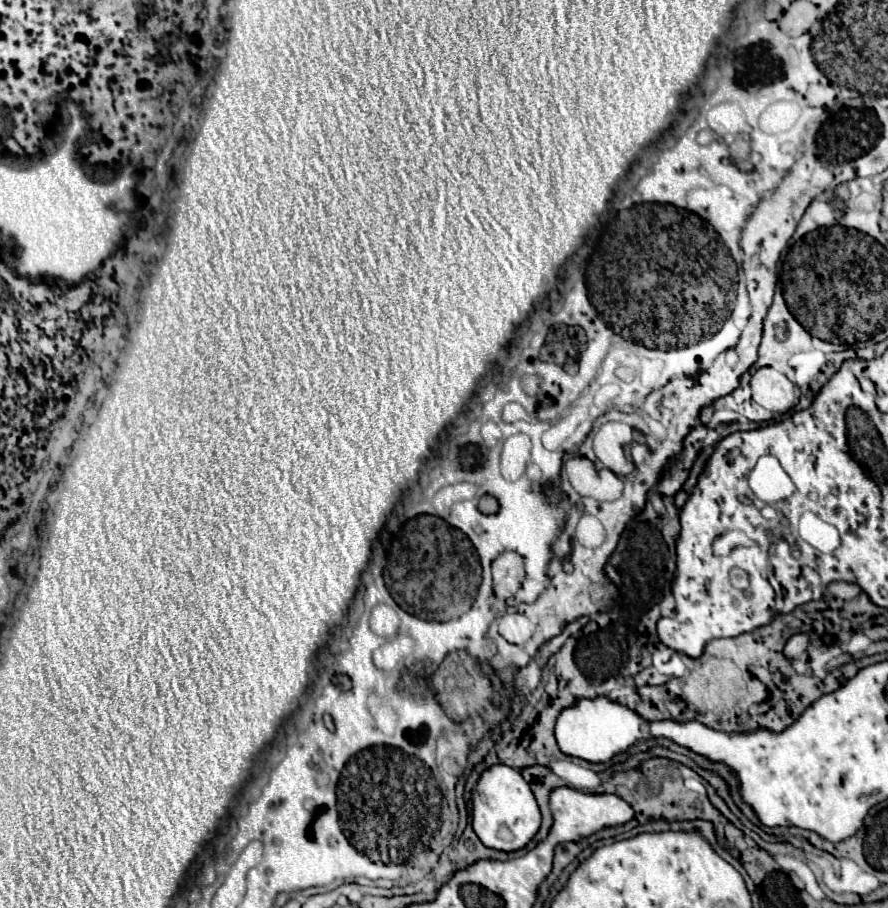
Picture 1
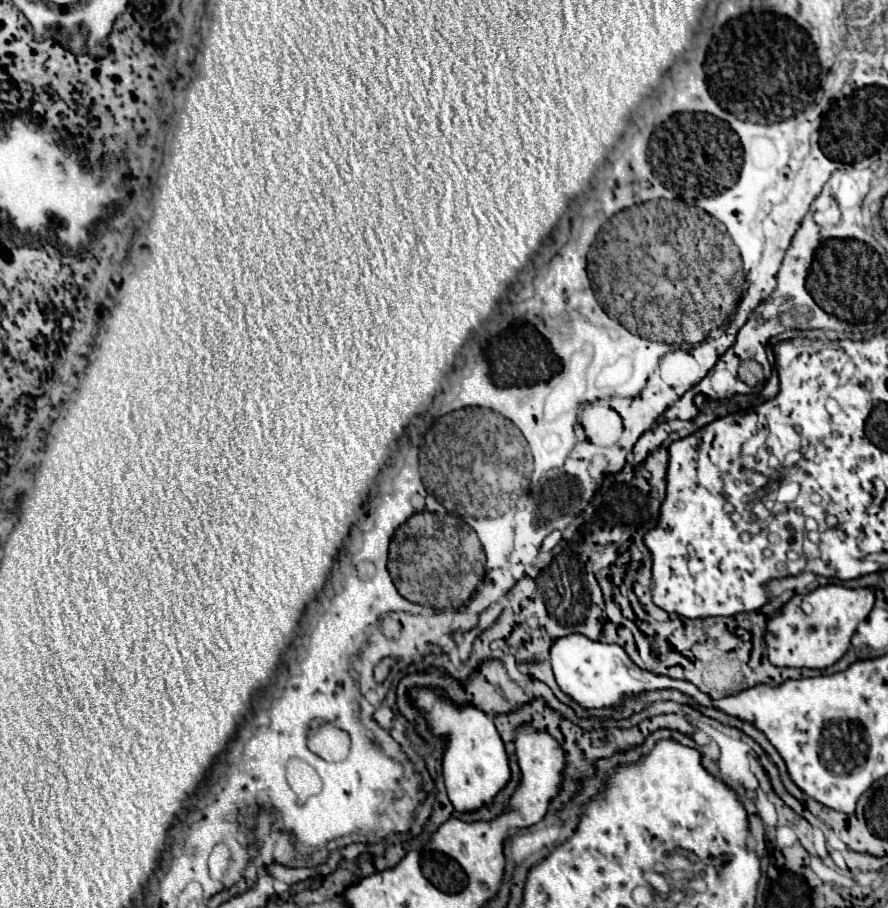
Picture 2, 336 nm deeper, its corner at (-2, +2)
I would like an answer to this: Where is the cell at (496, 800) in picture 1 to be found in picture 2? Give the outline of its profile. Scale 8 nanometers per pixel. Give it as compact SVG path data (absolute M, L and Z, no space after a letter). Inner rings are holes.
M411 688L409 698L427 720L431 734L445 742L441 766L445 788L453 806L459 812L469 812L477 810L481 804L491 804L497 792L511 778L507 752L493 720L473 704L453 706L453 700L439 688Z

